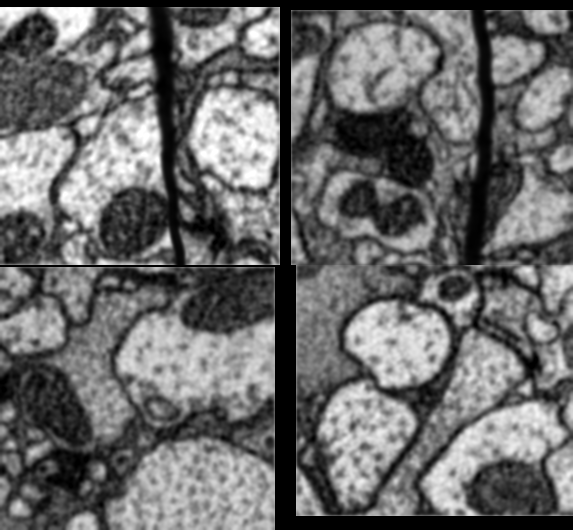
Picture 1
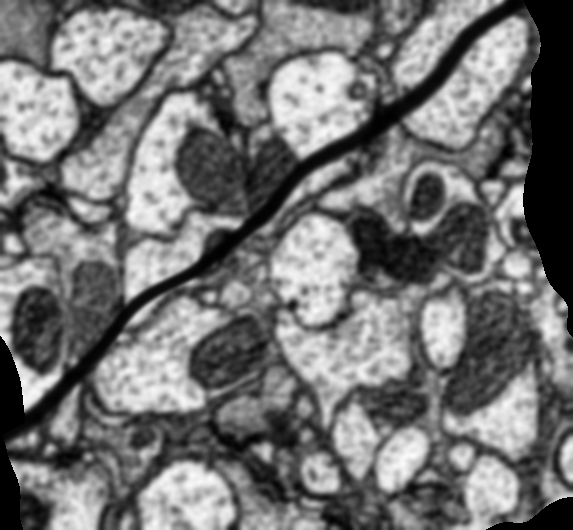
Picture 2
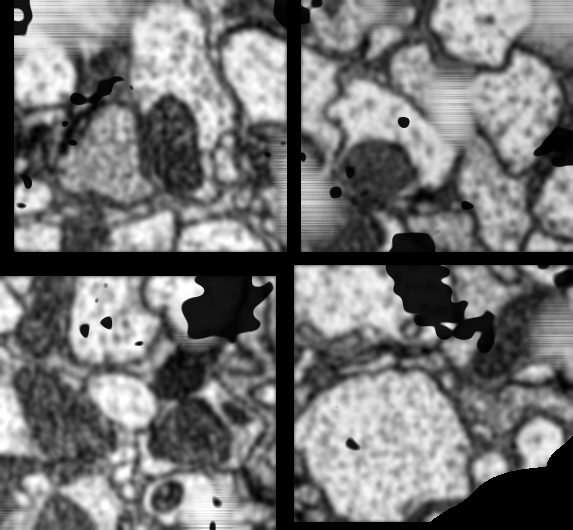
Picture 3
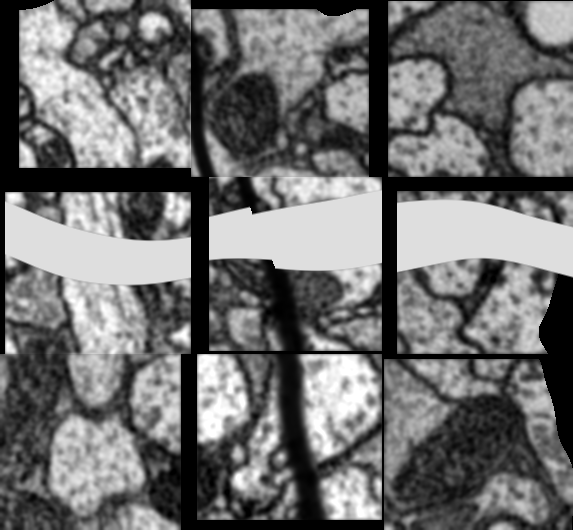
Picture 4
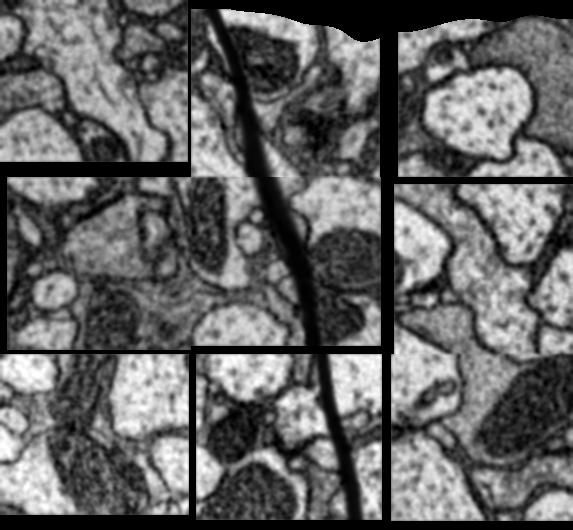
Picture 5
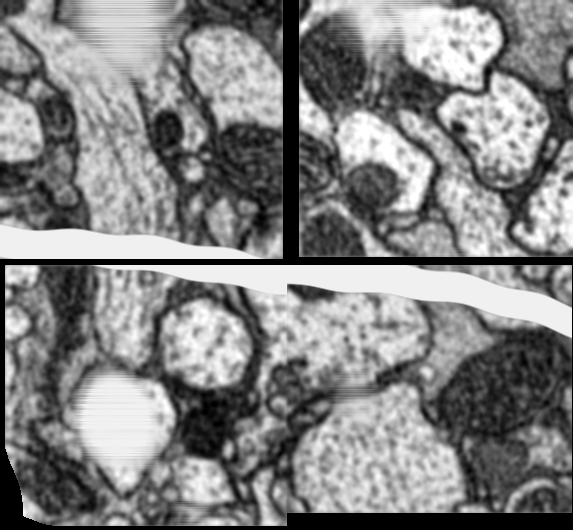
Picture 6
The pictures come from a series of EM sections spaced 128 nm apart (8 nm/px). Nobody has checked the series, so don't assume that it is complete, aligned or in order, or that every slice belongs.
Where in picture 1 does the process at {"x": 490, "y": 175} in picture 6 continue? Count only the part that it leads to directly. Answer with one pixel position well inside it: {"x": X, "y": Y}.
{"x": 361, "y": 433}

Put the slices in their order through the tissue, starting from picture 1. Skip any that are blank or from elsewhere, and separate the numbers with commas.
1, 2, 3, 5, 4, 6

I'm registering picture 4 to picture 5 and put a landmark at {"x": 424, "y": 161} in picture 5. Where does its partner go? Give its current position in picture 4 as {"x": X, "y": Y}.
{"x": 338, "y": 142}

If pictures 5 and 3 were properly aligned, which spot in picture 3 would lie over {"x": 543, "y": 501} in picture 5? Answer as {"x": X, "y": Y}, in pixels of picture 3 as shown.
{"x": 525, "y": 428}

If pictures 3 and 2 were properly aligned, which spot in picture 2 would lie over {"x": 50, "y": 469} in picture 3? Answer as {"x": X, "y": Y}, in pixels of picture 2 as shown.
{"x": 542, "y": 363}

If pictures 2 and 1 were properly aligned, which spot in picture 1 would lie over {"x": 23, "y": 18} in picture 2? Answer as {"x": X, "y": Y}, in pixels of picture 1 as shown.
{"x": 315, "y": 360}

